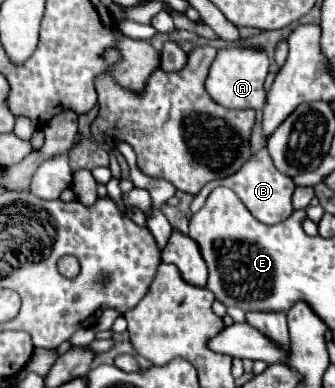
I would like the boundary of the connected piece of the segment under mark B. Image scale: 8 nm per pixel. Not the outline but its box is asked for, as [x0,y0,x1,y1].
[191,149,295,225]

